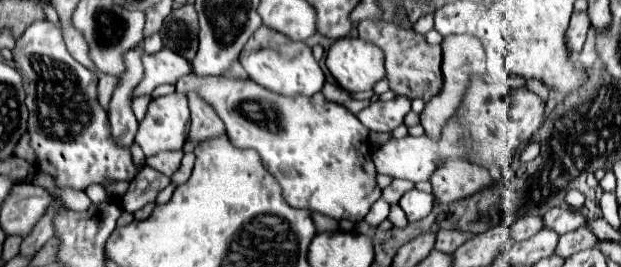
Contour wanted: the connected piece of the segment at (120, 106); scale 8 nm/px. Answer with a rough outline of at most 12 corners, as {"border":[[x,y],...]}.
{"border":[[130,50],[110,102],[110,132],[130,148],[138,122],[130,96],[142,78],[142,50]]}

